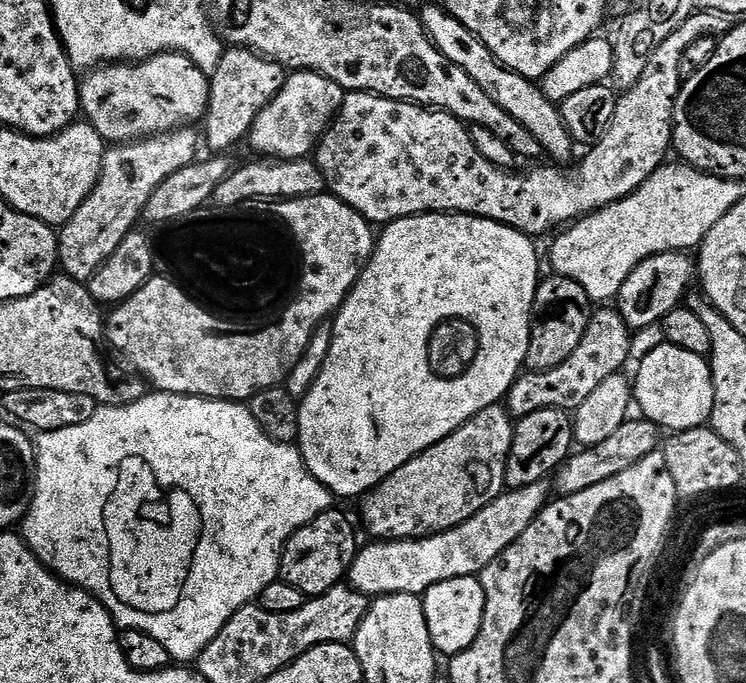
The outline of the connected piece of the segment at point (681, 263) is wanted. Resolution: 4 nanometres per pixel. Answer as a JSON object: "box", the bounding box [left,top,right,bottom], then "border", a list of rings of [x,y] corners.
{"box":[618,252,694,328],"border":[[[663,252],[643,260],[640,265],[622,282],[618,297],[618,311],[628,323],[629,328],[645,328],[651,324],[660,324],[670,314],[670,310],[681,307],[682,301],[689,295],[692,280],[694,284],[694,260],[684,252]]]}

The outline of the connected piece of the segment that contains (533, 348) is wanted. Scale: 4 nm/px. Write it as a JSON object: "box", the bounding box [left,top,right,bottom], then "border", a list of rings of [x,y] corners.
{"box":[524,275,594,372],"border":[[[545,275],[536,286],[536,297],[532,303],[530,346],[526,350],[524,368],[530,372],[545,372],[554,370],[554,366],[562,366],[562,362],[574,354],[578,342],[582,342],[582,334],[586,334],[593,311],[594,301],[582,285],[574,282],[574,278]]]}

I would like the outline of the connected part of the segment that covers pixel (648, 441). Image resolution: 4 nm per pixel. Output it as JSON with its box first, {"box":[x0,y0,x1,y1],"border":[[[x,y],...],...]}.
{"box":[555,418,662,497],"border":[[[645,418],[637,419],[625,420],[622,426],[618,426],[618,430],[614,430],[614,434],[610,434],[610,438],[606,438],[606,442],[598,442],[589,448],[581,447],[573,451],[555,473],[555,495],[562,497],[582,494],[582,490],[590,490],[590,486],[598,486],[598,482],[606,482],[606,478],[614,478],[614,474],[622,474],[622,470],[630,470],[630,466],[642,462],[642,458],[657,451],[662,444],[661,429]]]}

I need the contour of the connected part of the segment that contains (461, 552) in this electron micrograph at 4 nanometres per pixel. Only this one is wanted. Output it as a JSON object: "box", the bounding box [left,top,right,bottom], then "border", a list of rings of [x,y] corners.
{"box":[347,483,549,598],"border":[[[547,483],[505,491],[478,514],[456,528],[433,532],[418,540],[381,540],[368,542],[357,551],[347,583],[364,596],[375,598],[390,594],[410,594],[423,597],[430,586],[459,576],[474,576],[494,562],[532,525],[532,519],[549,503]]]}

